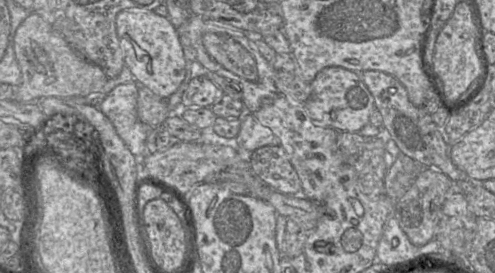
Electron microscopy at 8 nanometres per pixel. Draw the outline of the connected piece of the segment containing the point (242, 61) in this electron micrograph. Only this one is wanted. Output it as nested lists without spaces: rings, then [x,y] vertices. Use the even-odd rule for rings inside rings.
[[[205,33],[202,43],[208,55],[227,71],[249,81],[258,80],[257,63],[250,58],[250,47],[244,48],[237,41],[216,33]]]

